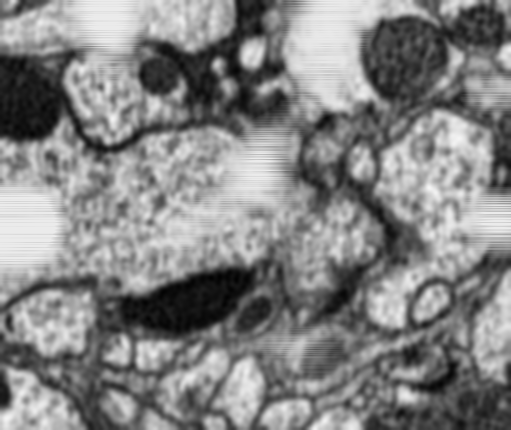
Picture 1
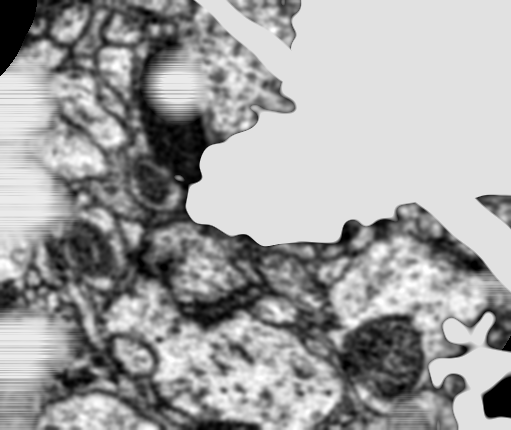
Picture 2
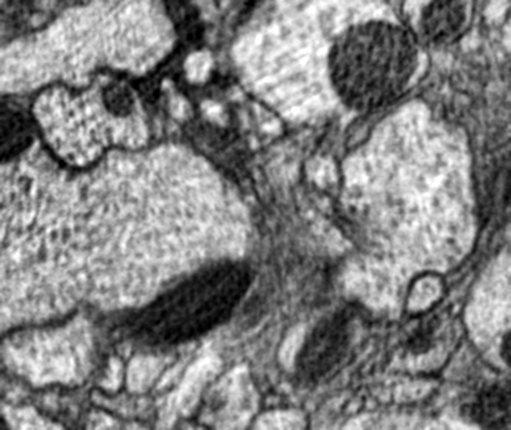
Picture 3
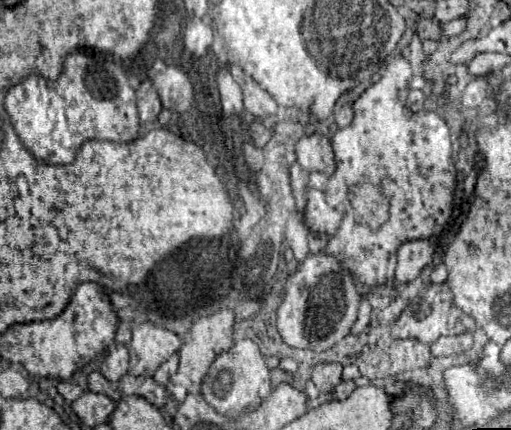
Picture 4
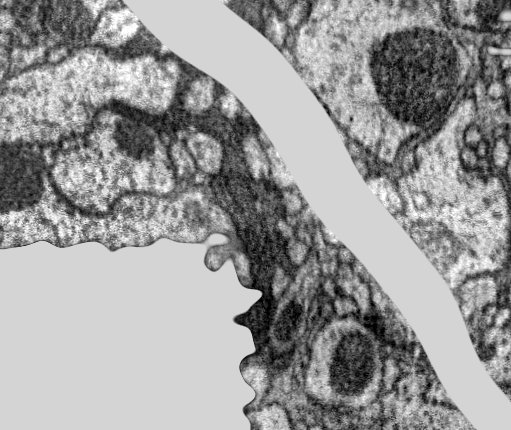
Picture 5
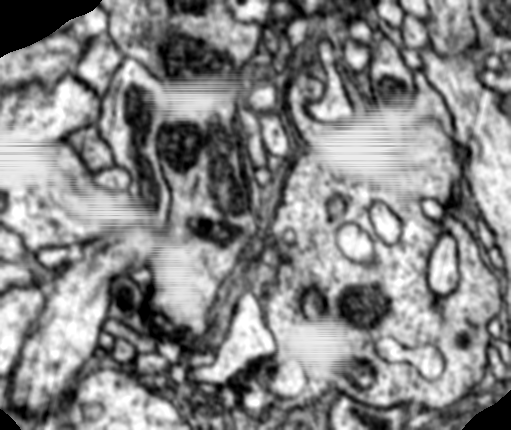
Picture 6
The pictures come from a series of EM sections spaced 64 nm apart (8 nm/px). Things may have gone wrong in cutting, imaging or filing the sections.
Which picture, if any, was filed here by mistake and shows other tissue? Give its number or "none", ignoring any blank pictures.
6

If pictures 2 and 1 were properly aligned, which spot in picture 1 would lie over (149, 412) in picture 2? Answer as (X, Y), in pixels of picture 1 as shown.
(488, 282)

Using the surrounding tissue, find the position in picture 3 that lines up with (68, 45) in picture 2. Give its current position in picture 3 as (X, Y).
(129, 426)

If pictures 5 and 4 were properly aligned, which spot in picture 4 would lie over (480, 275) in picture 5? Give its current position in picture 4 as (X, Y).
(414, 238)

